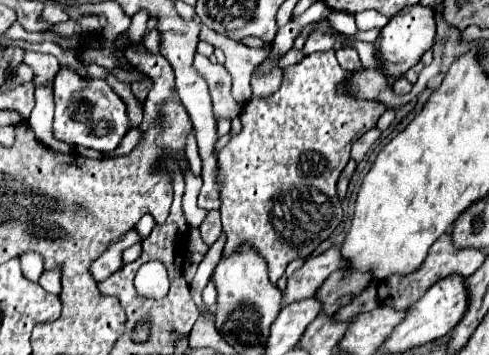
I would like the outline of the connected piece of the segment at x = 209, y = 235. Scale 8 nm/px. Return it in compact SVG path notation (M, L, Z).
M209 211L205 221L201 223L199 231L201 231L201 239L207 245L213 245L221 235L221 215L219 215L219 211Z

